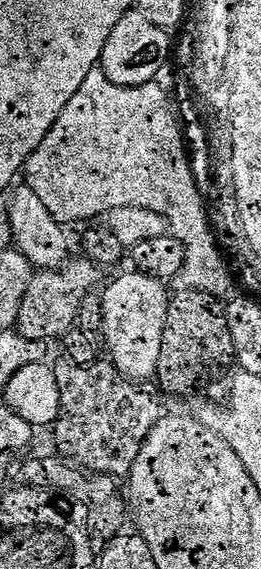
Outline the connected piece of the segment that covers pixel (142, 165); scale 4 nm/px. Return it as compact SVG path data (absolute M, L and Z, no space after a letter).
M100 69L88 73L84 85L80 85L76 97L68 101L64 113L56 117L56 125L40 141L36 153L27 161L24 168L24 183L40 197L63 225L94 221L104 217L112 209L121 207L139 207L152 209L165 217L169 234L182 242L186 250L184 269L180 269L177 286L184 291L203 291L223 301L235 294L234 279L230 276L230 267L218 248L212 219L206 216L206 207L202 204L202 195L198 192L198 183L190 172L190 163L186 160L186 147L182 144L182 131L178 128L178 119L174 116L174 107L161 87L161 82L145 83L135 87L116 85Z

